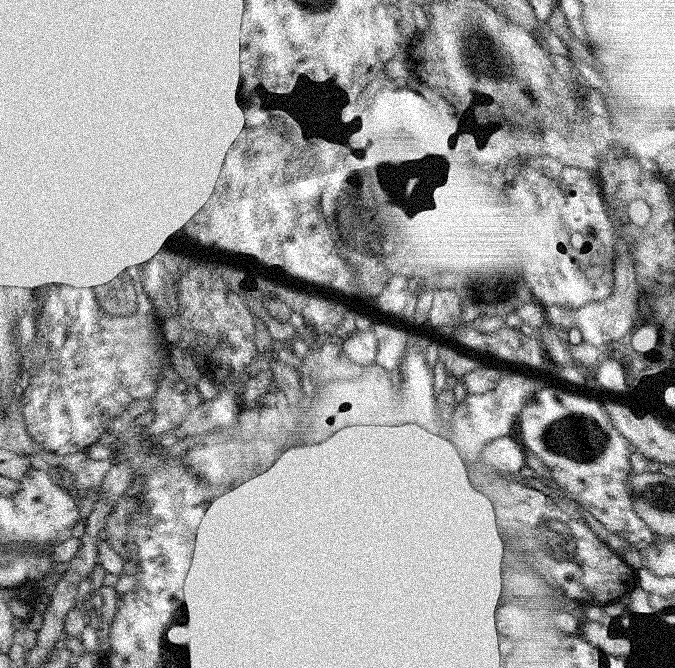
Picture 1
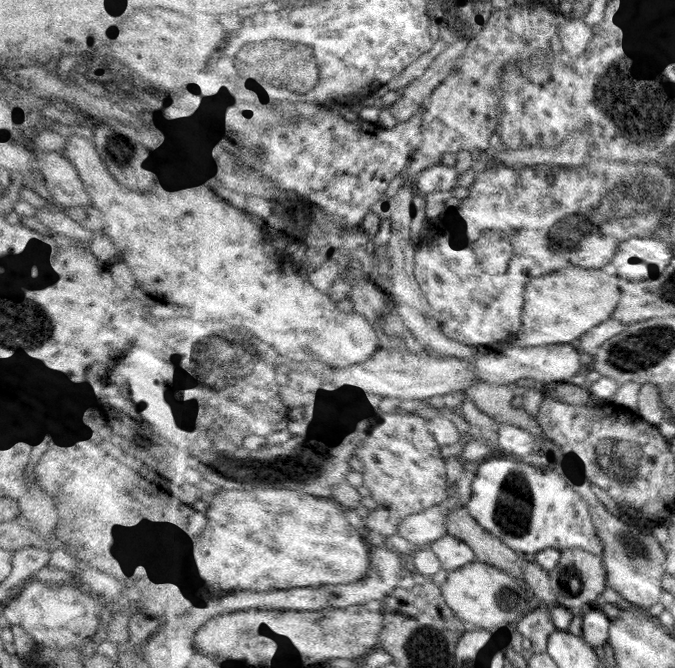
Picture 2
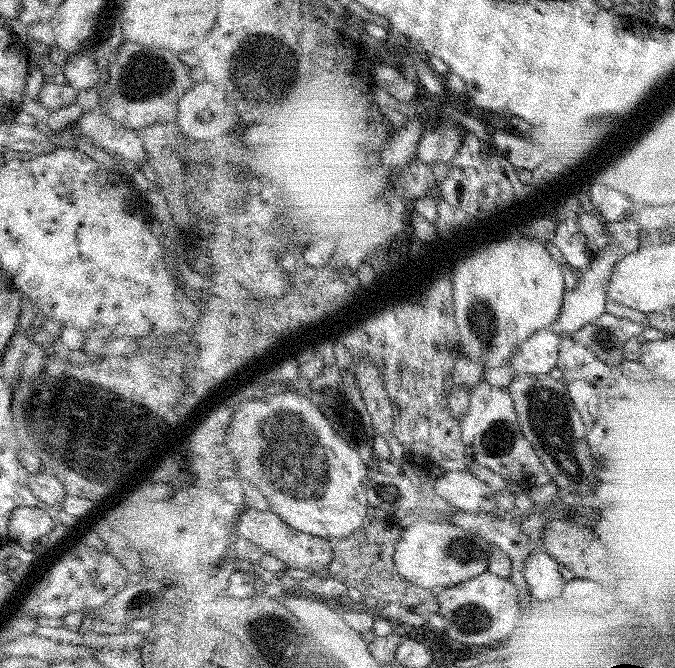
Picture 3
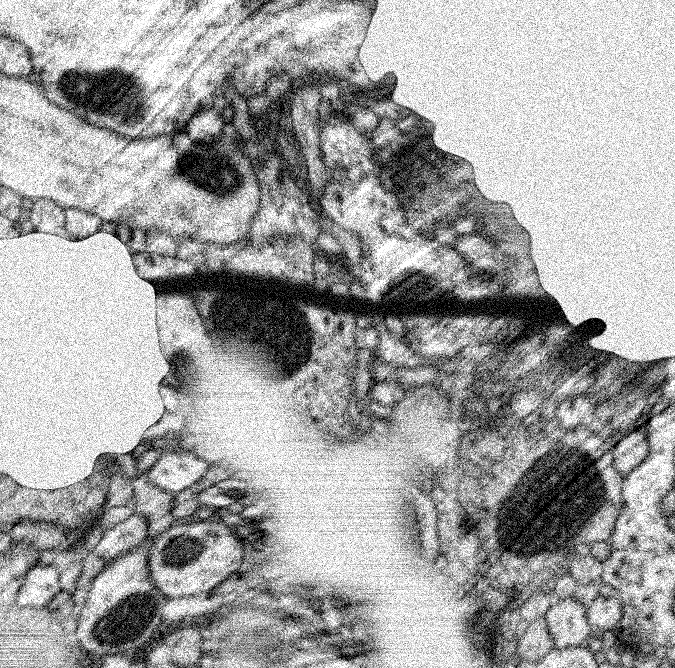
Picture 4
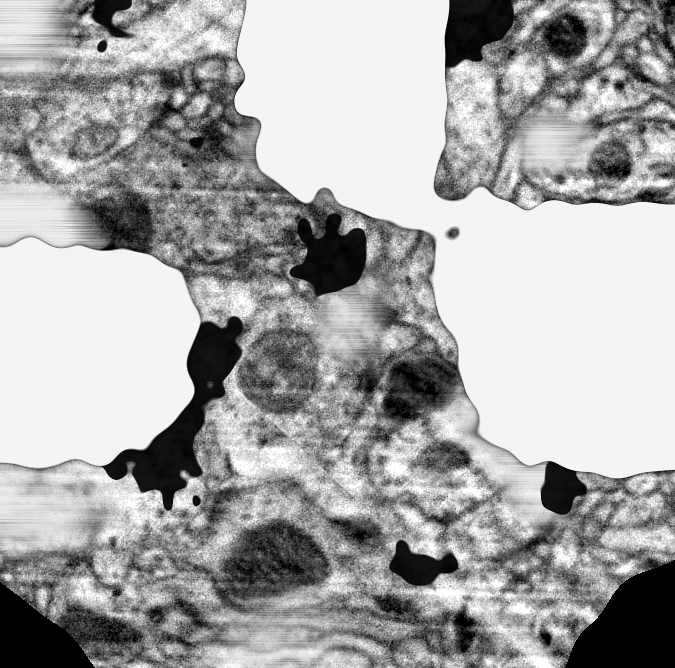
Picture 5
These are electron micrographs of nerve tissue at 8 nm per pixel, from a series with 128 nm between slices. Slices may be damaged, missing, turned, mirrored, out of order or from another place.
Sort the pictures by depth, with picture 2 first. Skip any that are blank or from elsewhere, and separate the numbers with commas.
2, 1, 5, 3, 4

